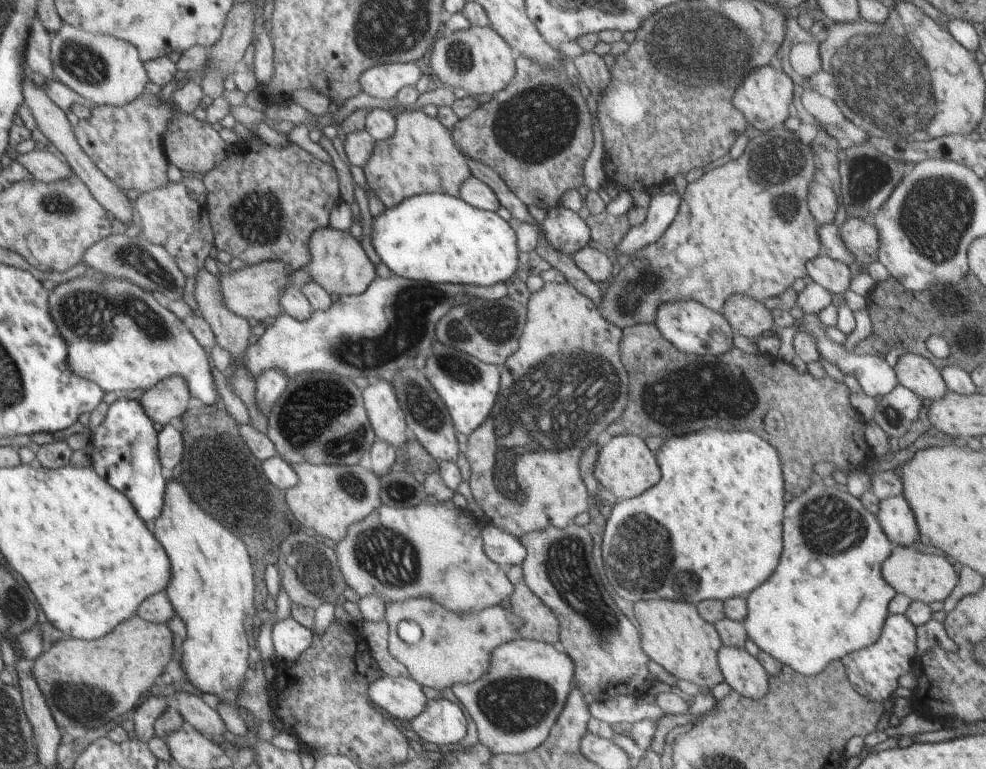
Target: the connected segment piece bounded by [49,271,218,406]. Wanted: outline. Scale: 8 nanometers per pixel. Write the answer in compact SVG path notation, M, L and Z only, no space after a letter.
M88 271L68 282L56 284L49 294L52 294L50 300L54 298L54 304L50 304L50 316L56 323L56 328L66 332L64 340L70 340L70 344L74 344L74 364L78 364L78 372L82 372L80 378L98 384L106 393L122 395L132 390L152 388L160 380L178 375L186 380L191 396L202 400L206 406L212 406L216 402L218 392L206 350L196 342L196 338L188 332L180 318L176 318L168 307L158 302L150 291L140 290L140 286L126 279Z

